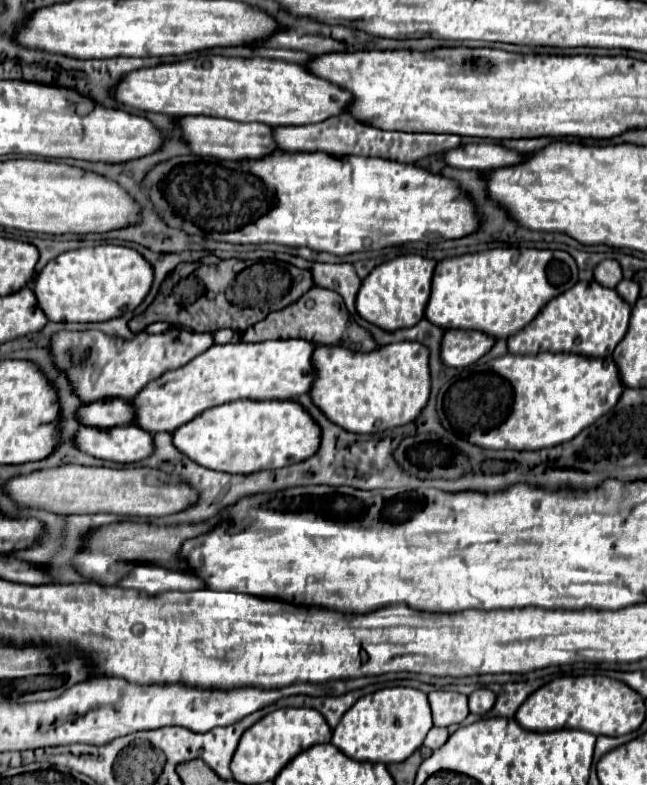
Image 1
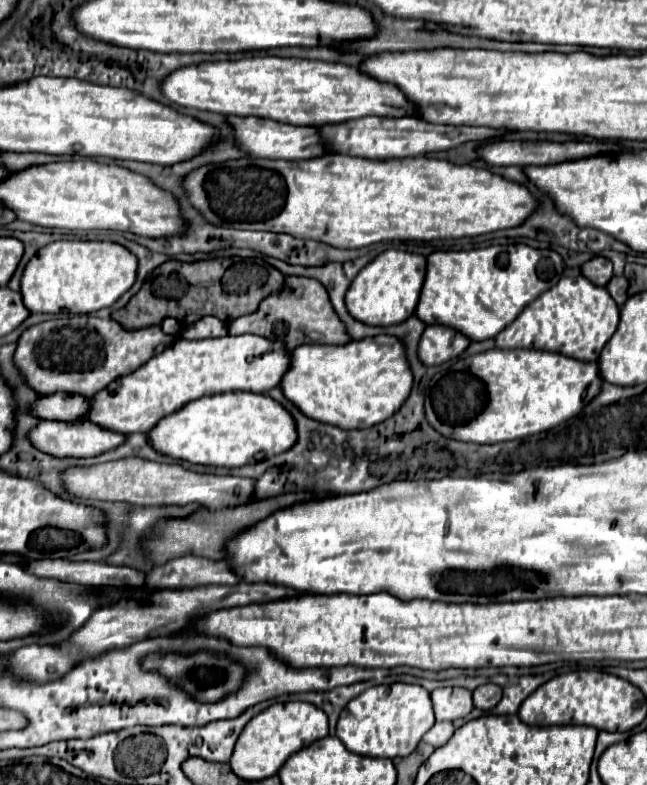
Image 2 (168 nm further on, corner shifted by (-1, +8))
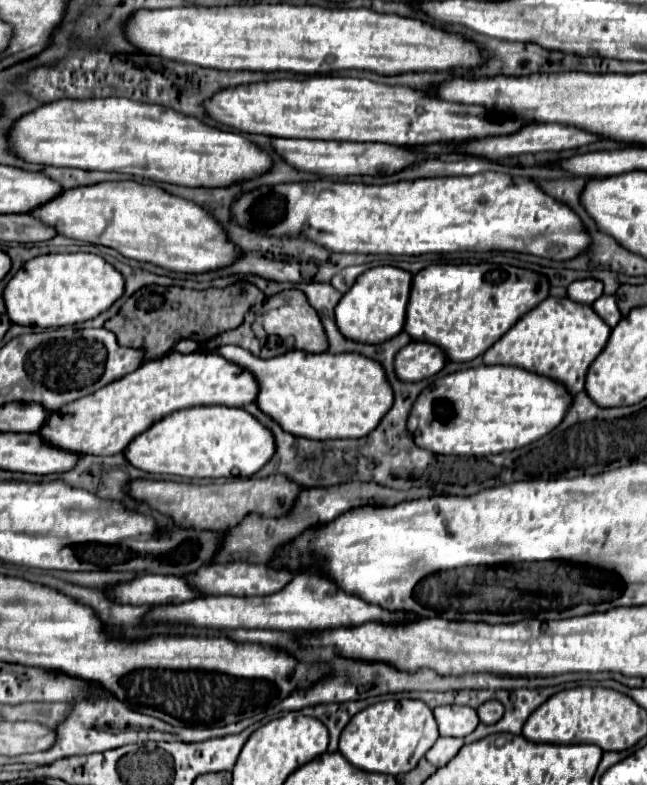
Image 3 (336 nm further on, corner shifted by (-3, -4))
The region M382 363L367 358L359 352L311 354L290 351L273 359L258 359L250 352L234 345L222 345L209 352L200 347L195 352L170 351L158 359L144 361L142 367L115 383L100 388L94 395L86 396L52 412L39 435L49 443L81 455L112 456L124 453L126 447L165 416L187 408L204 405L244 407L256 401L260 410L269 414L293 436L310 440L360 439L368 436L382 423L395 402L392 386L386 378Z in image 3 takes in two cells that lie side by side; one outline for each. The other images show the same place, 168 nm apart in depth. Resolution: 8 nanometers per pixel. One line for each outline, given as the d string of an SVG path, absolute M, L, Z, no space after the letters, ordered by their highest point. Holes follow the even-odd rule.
M222 345L217 347L217 354L225 360L233 360L242 368L250 370L256 376L260 386L257 406L265 414L269 414L273 420L282 425L283 430L293 436L304 437L310 440L331 439L360 439L368 436L382 423L384 416L393 408L395 402L392 386L386 378L386 371L382 363L367 358L359 352L346 352L331 354L311 354L302 351L290 351L285 355L273 359L258 359L250 352L234 345Z
M204 347L191 353L170 351L161 358L144 361L138 370L116 380L115 383L106 385L105 388L100 388L94 392L94 395L75 400L60 410L52 412L47 424L40 429L39 435L57 447L81 455L112 456L124 453L132 440L141 436L155 422L163 420L165 416L173 415L174 412L204 405L244 407L257 401L258 393L260 393L260 386L254 373L242 368L242 365L236 364L233 360L225 360L217 354L217 351L209 352Z

